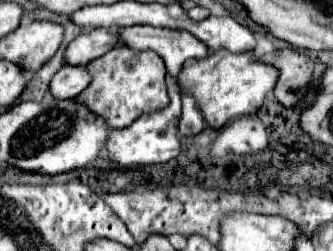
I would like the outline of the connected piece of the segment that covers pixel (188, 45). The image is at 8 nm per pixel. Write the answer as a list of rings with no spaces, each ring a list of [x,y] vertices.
[[[134,25],[126,29],[118,29],[118,33],[122,43],[136,51],[144,51],[144,49],[156,51],[164,59],[168,75],[172,75],[176,81],[186,59],[192,57],[202,59],[208,51],[196,37],[190,37],[190,33],[178,33],[174,29]]]

